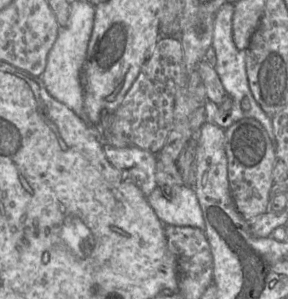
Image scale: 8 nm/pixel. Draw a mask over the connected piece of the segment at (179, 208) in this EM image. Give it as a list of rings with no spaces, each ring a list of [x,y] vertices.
[[[186,185],[157,186],[146,199],[162,224],[190,226],[205,232],[202,210],[192,187]]]

